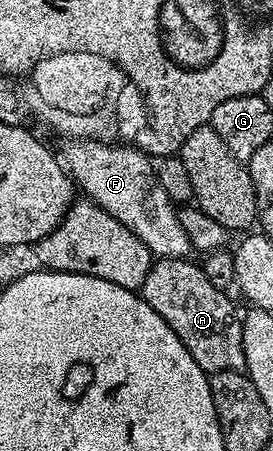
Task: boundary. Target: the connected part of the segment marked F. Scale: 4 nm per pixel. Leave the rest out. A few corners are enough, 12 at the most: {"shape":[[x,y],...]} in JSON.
{"shape":[[74,139],[64,168],[155,258],[189,258],[143,150]]}

